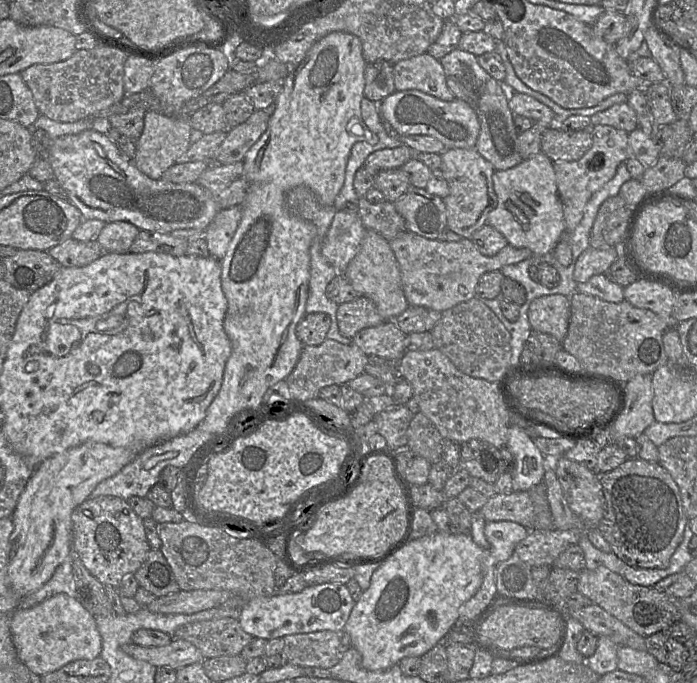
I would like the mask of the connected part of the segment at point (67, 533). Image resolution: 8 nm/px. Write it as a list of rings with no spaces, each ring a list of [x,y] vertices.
[[[88,441],[76,447],[58,452],[43,460],[34,470],[11,515],[14,530],[10,535],[10,556],[8,577],[12,588],[21,597],[39,590],[53,576],[56,568],[69,556],[72,550],[71,515],[82,504],[94,488],[104,479],[117,473],[125,464],[142,451],[134,451],[103,442]]]

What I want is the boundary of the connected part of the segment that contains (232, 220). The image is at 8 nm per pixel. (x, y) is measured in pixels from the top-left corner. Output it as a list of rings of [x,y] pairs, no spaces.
[[[240,206],[220,210],[204,231],[210,256],[221,261],[241,219]]]

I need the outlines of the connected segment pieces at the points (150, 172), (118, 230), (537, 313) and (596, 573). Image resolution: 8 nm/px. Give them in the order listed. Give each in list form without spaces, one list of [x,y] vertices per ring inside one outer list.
[[[147,111],[144,118],[144,129],[136,142],[134,165],[147,177],[158,180],[163,173],[176,164],[177,159],[191,146],[192,127],[187,118],[168,117],[161,112]]]
[[[125,221],[106,223],[96,240],[104,253],[123,254],[129,249],[140,230]]]
[[[556,294],[535,298],[528,309],[533,331],[549,334],[562,343],[570,317],[570,297]]]
[[[604,566],[593,570],[585,568],[580,571],[576,591],[645,638],[667,630],[674,622],[681,621],[678,598],[661,592],[655,587],[633,585]]]

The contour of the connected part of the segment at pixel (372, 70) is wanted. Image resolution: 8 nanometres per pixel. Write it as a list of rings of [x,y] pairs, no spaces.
[[[386,60],[366,63],[364,97],[380,103],[395,91],[393,63]]]

